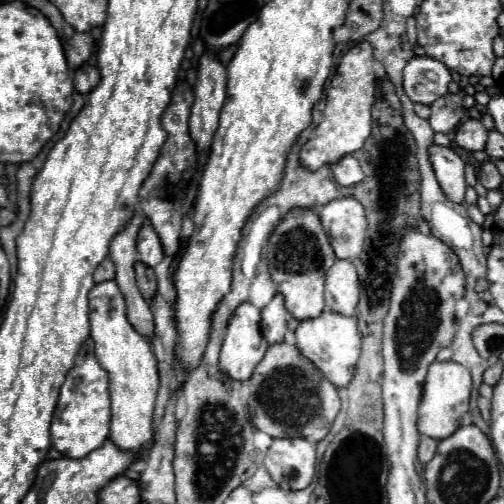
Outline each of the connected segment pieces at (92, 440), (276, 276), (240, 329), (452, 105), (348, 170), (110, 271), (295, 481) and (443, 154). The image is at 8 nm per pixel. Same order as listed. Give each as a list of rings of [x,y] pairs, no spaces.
[[[92,353],[82,363],[72,367],[60,389],[60,399],[52,419],[52,445],[70,459],[82,459],[94,449],[100,449],[110,435],[110,391],[108,373],[98,365]]]
[[[296,207],[286,213],[280,225],[272,231],[266,249],[266,261],[276,291],[284,297],[286,311],[298,321],[320,315],[324,309],[324,277],[334,265],[336,255],[314,209]]]
[[[242,303],[228,321],[228,331],[220,351],[222,373],[238,381],[250,379],[256,363],[260,363],[266,353],[266,345],[260,343],[260,309],[252,303]]]
[[[444,95],[444,99],[438,99],[436,103],[430,105],[432,115],[430,115],[430,125],[438,133],[450,133],[458,127],[458,123],[464,117],[464,105],[458,95]]]
[[[344,155],[338,163],[334,163],[332,165],[332,173],[334,173],[336,183],[344,185],[344,187],[356,185],[356,183],[360,183],[364,179],[362,167],[360,167],[360,163],[352,155]]]
[[[106,257],[106,259],[98,265],[98,269],[96,269],[96,273],[94,273],[94,281],[96,281],[96,283],[102,283],[102,281],[108,281],[108,279],[114,279],[114,263]]]
[[[304,437],[274,439],[264,455],[264,467],[284,491],[306,489],[316,473],[316,445]]]
[[[440,145],[430,147],[430,161],[446,197],[452,203],[464,205],[464,195],[468,189],[464,181],[464,161],[452,149]]]

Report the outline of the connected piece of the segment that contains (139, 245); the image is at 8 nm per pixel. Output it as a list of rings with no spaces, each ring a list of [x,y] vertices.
[[[144,225],[140,229],[136,240],[136,252],[138,261],[142,261],[148,267],[156,267],[164,259],[162,243],[160,243],[156,231],[152,229],[152,225]]]

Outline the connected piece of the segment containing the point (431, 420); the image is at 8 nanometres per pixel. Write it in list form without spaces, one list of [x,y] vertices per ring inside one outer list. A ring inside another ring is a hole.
[[[434,361],[428,369],[426,383],[423,386],[422,401],[418,409],[418,431],[436,441],[442,441],[448,435],[452,435],[462,425],[462,417],[468,413],[470,389],[472,389],[472,379],[466,367],[454,361],[444,361],[444,363]]]

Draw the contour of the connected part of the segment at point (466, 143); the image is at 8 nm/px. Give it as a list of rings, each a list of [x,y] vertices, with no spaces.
[[[468,119],[458,127],[454,143],[464,147],[466,151],[482,151],[486,145],[486,137],[488,137],[488,131],[484,129],[482,121],[480,119]]]

